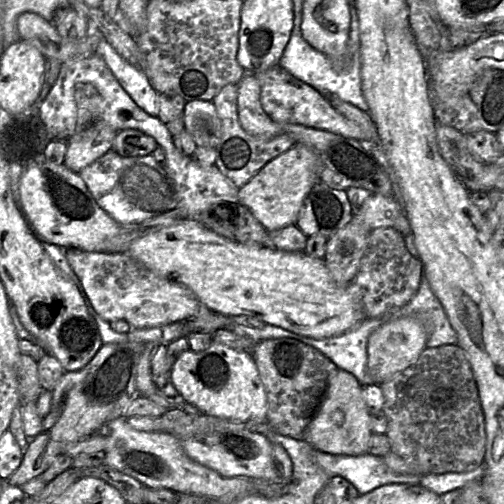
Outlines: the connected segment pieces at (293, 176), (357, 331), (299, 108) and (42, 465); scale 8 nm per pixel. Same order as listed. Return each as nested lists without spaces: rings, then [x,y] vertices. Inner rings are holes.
[[[296,144],[270,161],[246,185],[239,188],[238,201],[249,209],[268,232],[296,225],[304,199],[320,181],[320,171],[321,160],[318,154],[307,145]]]
[[[383,317],[370,319],[366,318],[357,324],[355,327],[350,330],[332,336],[328,338],[312,338],[308,336],[303,336],[295,332],[289,331],[287,329],[273,326],[273,325],[264,325],[259,329],[260,339],[278,339],[278,338],[293,338],[300,342],[303,342],[309,346],[312,346],[322,352],[327,356],[339,369],[346,370],[353,374],[358,381],[363,385],[369,385],[373,383],[373,379],[368,374],[367,370],[367,361],[368,361],[368,339],[370,334],[378,328],[379,325],[383,323]]]
[[[279,65],[259,71],[255,76],[260,84],[261,106],[273,121],[282,124],[302,124],[354,139],[360,143],[381,145],[377,127],[368,112],[359,110],[335,95],[323,95]]]
[[[131,340],[120,343],[103,344],[95,357],[82,369],[78,371],[65,371],[55,388],[51,391],[52,399],[49,413],[43,418],[41,432],[30,439],[20,466],[7,479],[8,482],[17,487],[40,477],[52,465],[54,459],[66,452],[69,445],[97,434],[108,422],[125,417],[125,411],[130,402],[137,396],[136,377],[137,366],[144,348],[142,342]]]

